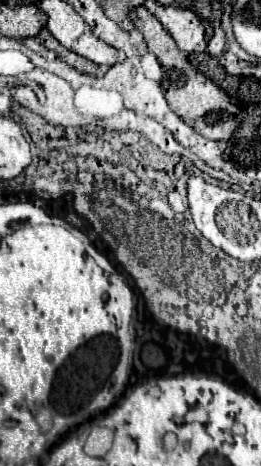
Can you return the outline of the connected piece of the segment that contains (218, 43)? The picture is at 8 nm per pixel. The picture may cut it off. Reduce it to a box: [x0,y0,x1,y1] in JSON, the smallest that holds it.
[208,28,224,58]

